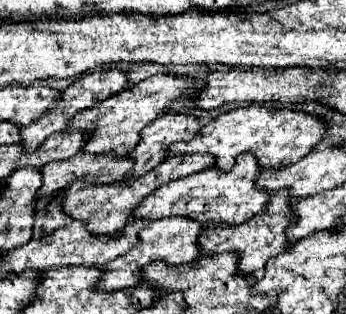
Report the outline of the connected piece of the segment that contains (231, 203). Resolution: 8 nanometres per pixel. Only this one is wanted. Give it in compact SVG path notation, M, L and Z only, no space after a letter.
M252 152L240 154L236 158L236 164L230 172L222 172L218 168L208 168L196 174L190 174L188 178L180 178L174 182L168 182L168 186L160 186L156 194L150 194L140 202L136 208L136 218L166 218L166 216L188 216L194 220L204 222L208 228L214 228L220 222L226 224L240 224L264 210L268 202L272 200L272 194L268 190L262 190L256 184L256 176L260 174L258 158Z

